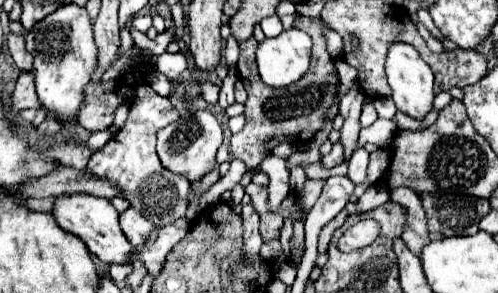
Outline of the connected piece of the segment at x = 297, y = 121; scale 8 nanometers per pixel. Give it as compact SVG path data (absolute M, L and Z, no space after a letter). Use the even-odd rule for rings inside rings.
M305 16L305 32L313 38L313 54L317 58L311 58L311 68L309 72L295 84L279 90L271 90L271 86L263 84L263 80L257 74L257 64L255 64L255 50L257 50L257 40L249 38L241 42L241 56L237 62L239 78L247 90L247 102L245 102L245 118L247 124L241 132L231 136L231 156L245 162L245 166L255 168L261 164L261 160L271 154L271 150L281 144L283 140L287 142L307 142L311 140L323 126L323 114L335 100L335 68L331 64L331 56L325 48L325 38L321 34L321 20L319 18L307 18Z

